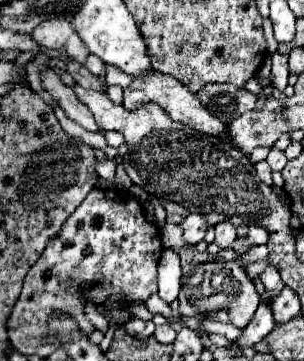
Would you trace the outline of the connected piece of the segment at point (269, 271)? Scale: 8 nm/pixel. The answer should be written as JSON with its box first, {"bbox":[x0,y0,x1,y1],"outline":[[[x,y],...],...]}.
{"bbox":[260,266,284,300],"outline":[[[268,266],[262,274],[260,274],[260,282],[266,286],[266,300],[270,300],[284,284],[280,280],[280,272],[276,270],[276,266]]]}

